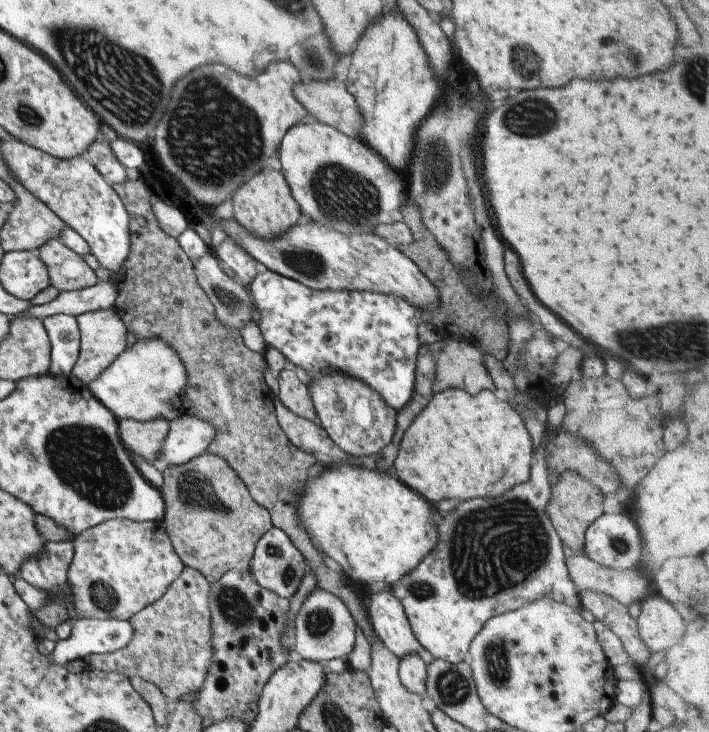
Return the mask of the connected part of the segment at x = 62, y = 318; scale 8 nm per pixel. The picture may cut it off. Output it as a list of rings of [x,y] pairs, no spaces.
[[[59,313],[43,317],[41,322],[50,344],[50,365],[45,375],[69,374],[80,349],[76,318]]]

